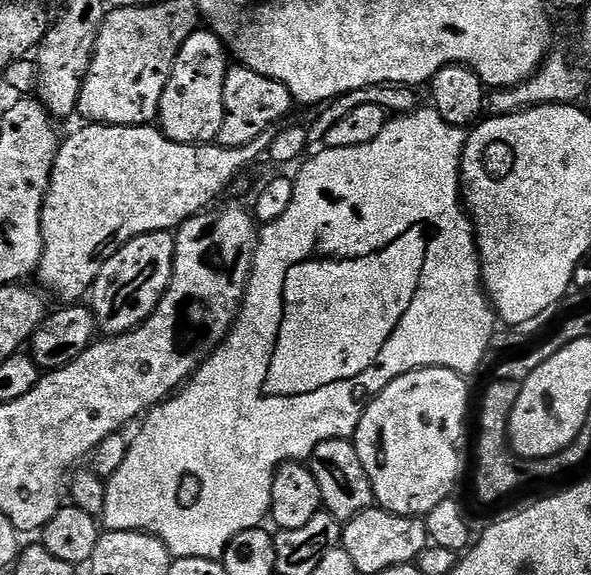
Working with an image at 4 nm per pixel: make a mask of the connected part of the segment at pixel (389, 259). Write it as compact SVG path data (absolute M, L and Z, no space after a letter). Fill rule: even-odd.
M417 108L411 114L401 114L385 121L382 132L378 132L370 144L358 144L358 148L324 148L321 154L313 153L299 167L301 170L294 174L294 197L290 200L290 208L259 231L244 302L227 338L209 354L183 389L147 411L143 419L144 431L136 439L131 439L122 464L118 464L118 472L106 479L106 504L102 515L105 531L139 530L142 534L152 534L166 544L173 559L223 559L230 540L234 540L238 532L255 530L263 523L260 522L263 518L265 521L269 517L276 469L284 462L311 459L314 448L326 440L351 439L362 420L364 407L382 392L382 388L386 388L386 384L423 366L441 366L456 374L471 376L483 364L492 333L498 327L498 315L484 293L476 232L460 197L457 131L451 126L438 125L435 109L427 109Z

